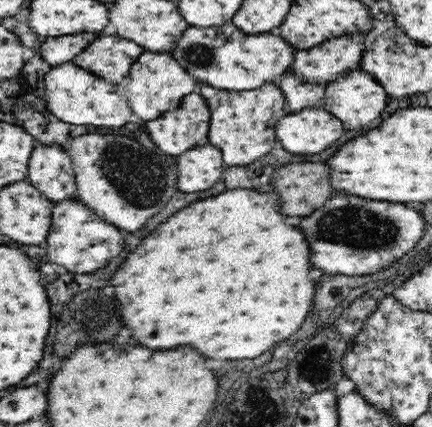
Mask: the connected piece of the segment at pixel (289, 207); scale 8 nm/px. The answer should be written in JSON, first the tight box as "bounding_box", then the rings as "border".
{"bounding_box":[271,164,331,216],"border":[[[287,164],[273,172],[271,184],[281,198],[283,216],[311,214],[331,196],[329,186],[325,186],[325,164]]]}

